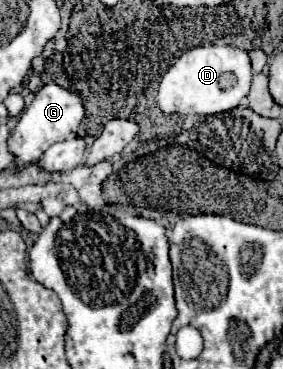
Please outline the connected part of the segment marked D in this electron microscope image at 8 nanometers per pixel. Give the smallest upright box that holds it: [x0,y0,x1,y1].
[158,46,250,116]

